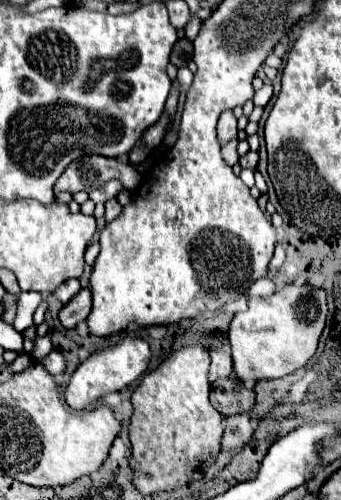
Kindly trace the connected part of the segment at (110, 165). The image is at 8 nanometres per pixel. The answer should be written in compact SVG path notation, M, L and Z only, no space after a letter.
M89 155L69 163L69 169L65 169L61 181L57 181L55 185L55 193L93 191L107 183L109 179L119 179L129 191L137 189L141 183L141 175L133 171L129 163L125 165L117 159L109 159L103 155Z

